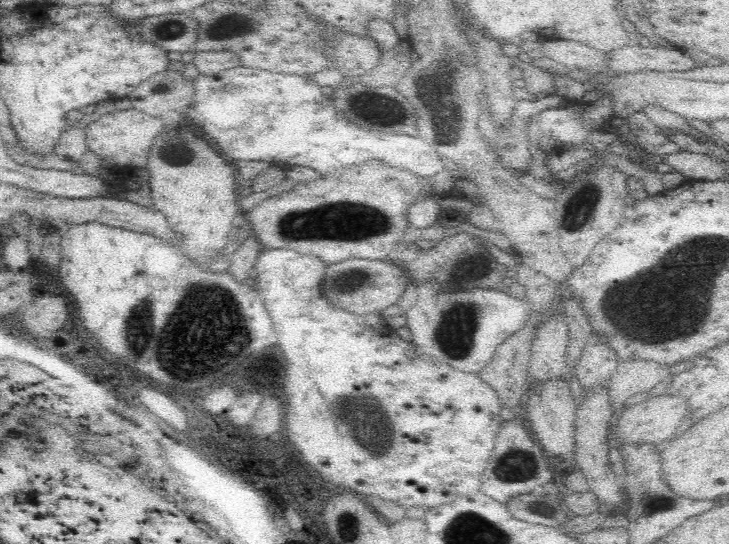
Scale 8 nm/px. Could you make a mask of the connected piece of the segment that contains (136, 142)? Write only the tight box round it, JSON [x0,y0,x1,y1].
[85,108,165,168]

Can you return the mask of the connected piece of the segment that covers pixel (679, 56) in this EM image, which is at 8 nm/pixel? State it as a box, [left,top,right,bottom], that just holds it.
[606,46,694,72]

